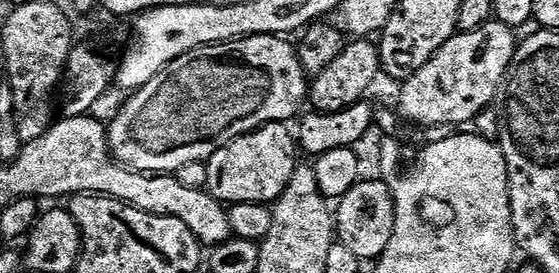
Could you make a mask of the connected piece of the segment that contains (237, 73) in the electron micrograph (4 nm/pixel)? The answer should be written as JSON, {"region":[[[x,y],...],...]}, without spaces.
{"region":[[[260,34],[250,38],[236,38],[234,42],[200,46],[183,56],[179,56],[179,60],[171,60],[171,64],[167,64],[167,68],[163,68],[163,72],[159,72],[159,76],[155,76],[155,80],[151,80],[143,88],[132,91],[126,97],[129,99],[122,104],[121,111],[114,116],[113,123],[111,121],[108,123],[107,141],[114,158],[131,170],[143,170],[147,174],[173,174],[179,168],[183,168],[183,164],[205,162],[216,150],[223,148],[231,140],[244,134],[250,134],[252,130],[258,130],[260,126],[265,126],[268,122],[288,123],[289,118],[295,117],[294,119],[296,119],[298,117],[297,109],[301,105],[303,107],[306,105],[310,79],[306,75],[303,64],[300,63],[300,56],[297,54],[298,47],[293,42],[292,44],[289,42],[292,41],[276,34]]]}

